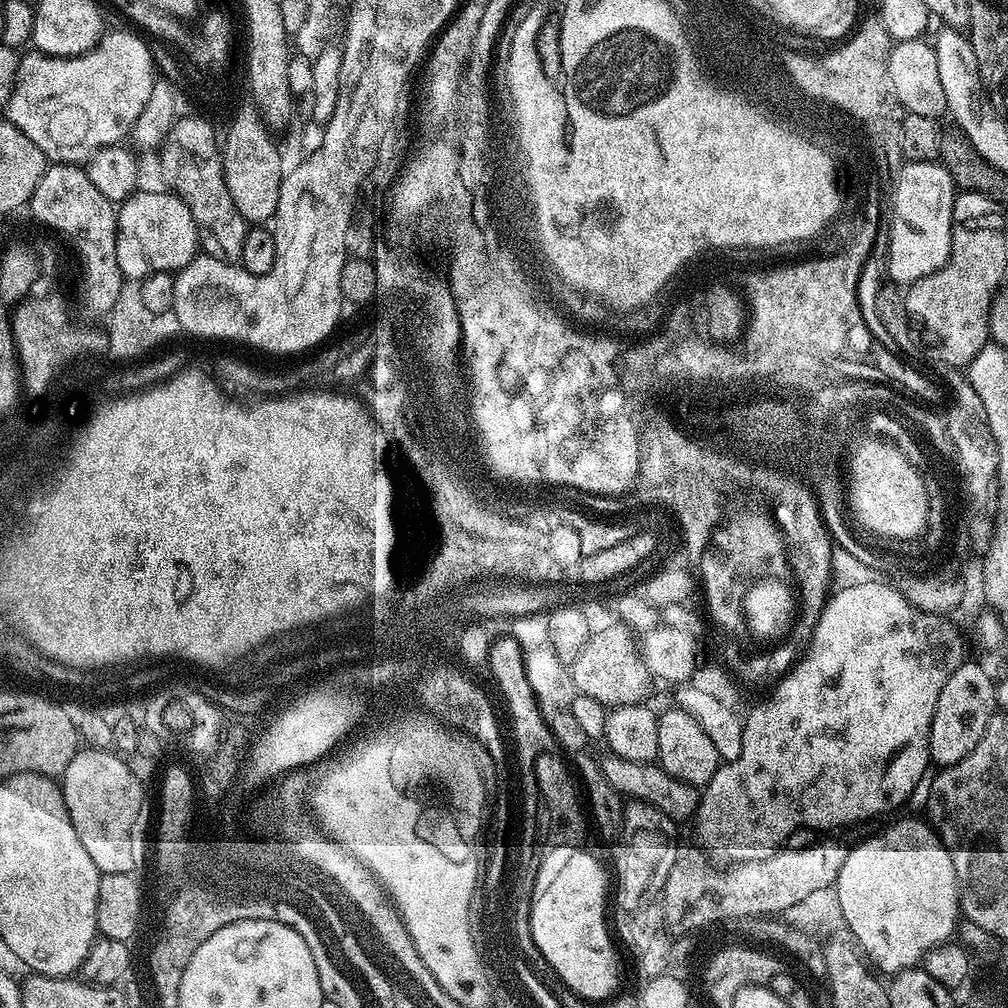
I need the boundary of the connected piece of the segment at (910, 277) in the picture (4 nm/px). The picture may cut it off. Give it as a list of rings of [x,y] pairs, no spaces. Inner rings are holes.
[[[910,160],[899,165],[896,180],[894,176],[894,187],[890,192],[890,223],[888,230],[886,229],[886,239],[888,242],[888,270],[887,279],[891,283],[899,286],[907,286],[918,282],[918,278],[926,278],[926,274],[934,274],[948,260],[948,255],[952,253],[952,211],[954,210],[954,202],[958,195],[956,183],[952,181],[952,175],[944,169],[944,165],[935,160]]]

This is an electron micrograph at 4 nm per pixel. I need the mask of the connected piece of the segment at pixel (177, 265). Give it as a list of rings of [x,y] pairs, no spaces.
[[[138,190],[117,209],[115,253],[125,279],[141,280],[150,273],[177,272],[198,254],[200,229],[189,207],[175,193]]]

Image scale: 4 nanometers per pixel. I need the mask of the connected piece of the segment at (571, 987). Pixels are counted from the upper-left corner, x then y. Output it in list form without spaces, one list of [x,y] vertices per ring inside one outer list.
[[[580,847],[574,851],[574,856],[568,856],[568,850],[559,850],[560,856],[547,856],[542,860],[542,871],[538,874],[538,882],[535,883],[535,887],[532,892],[532,907],[529,914],[529,922],[532,928],[533,942],[536,944],[538,950],[543,954],[545,962],[555,972],[555,977],[564,983],[565,988],[569,993],[574,994],[577,992],[580,996],[585,996],[588,1000],[594,1000],[594,1002],[601,1002],[607,1000],[609,997],[613,997],[617,994],[620,987],[620,964],[616,961],[616,952],[612,949],[612,942],[614,943],[613,933],[610,931],[610,924],[607,920],[604,921],[604,899],[609,899],[610,896],[610,884],[608,888],[608,876],[604,873],[604,868],[586,852],[583,847]]]

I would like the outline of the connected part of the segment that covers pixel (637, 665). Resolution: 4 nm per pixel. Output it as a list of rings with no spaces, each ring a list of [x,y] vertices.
[[[615,626],[602,634],[589,635],[582,655],[573,662],[576,671],[572,673],[572,678],[577,693],[594,698],[608,710],[641,703],[648,692],[650,675],[640,657],[637,643],[634,638],[632,642],[632,636],[627,630],[627,627]]]

